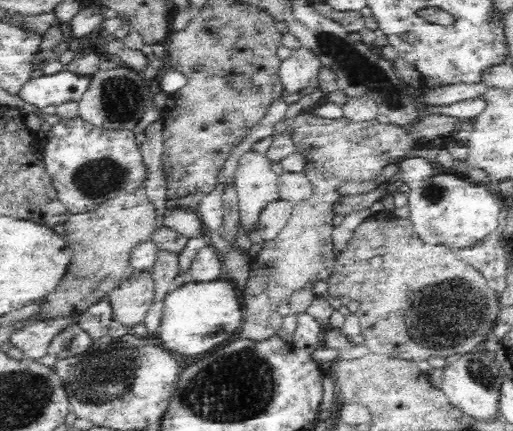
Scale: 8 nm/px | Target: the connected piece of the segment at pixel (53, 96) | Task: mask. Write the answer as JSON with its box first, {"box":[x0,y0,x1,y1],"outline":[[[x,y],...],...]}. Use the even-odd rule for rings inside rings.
{"box":[18,70,92,109],"outline":[[[68,70],[52,75],[44,75],[28,79],[20,87],[18,96],[26,103],[31,103],[40,109],[48,105],[58,105],[66,101],[80,101],[82,93],[88,89],[92,76],[79,76]]]}

